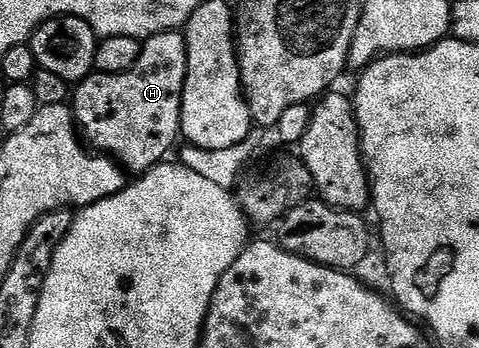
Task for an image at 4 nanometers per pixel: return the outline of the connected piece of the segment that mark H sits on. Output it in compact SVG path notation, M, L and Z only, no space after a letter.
M172 31L169 33L158 33L143 41L143 50L137 59L137 63L129 71L124 73L100 73L92 72L91 76L78 82L73 89L73 112L75 124L81 130L81 137L92 150L104 155L110 155L123 166L124 170L131 175L142 175L148 173L150 169L156 169L158 165L164 164L168 160L167 152L175 145L175 140L180 140L183 128L183 92L185 91L185 75L189 67L189 55L187 54L187 38L182 32Z

